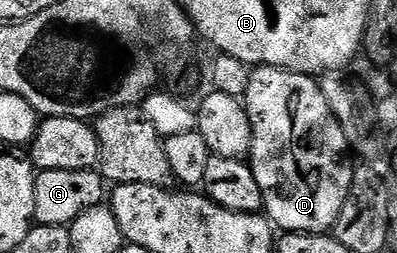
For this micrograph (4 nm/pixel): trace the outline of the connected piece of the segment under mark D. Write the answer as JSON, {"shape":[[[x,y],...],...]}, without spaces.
{"shape":[[[258,64],[247,73],[246,88],[244,91],[244,105],[248,112],[248,120],[252,124],[252,144],[248,155],[248,165],[250,171],[256,176],[256,184],[260,184],[262,193],[262,204],[264,213],[271,223],[279,231],[299,230],[309,234],[321,234],[329,231],[334,224],[334,218],[338,215],[339,208],[342,207],[342,199],[346,197],[346,188],[348,185],[348,166],[346,170],[346,150],[348,143],[336,116],[332,116],[332,108],[328,108],[328,100],[324,100],[324,92],[321,85],[313,82],[311,75],[297,70],[285,70],[283,66],[265,66]]]}

